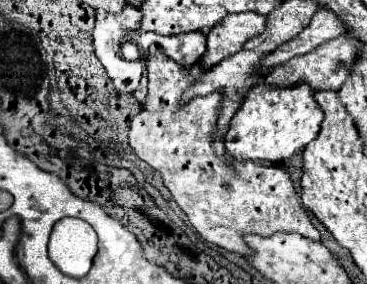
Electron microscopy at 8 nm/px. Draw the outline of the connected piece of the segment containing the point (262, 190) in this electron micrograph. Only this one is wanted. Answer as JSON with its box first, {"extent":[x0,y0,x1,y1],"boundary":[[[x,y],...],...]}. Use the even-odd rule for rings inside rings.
{"extent":[129,44,317,256],"boundary":[[[151,44],[147,70],[149,94],[143,112],[131,120],[129,144],[143,162],[161,174],[171,198],[187,214],[203,240],[245,256],[249,252],[243,244],[245,234],[267,236],[273,232],[301,232],[307,238],[317,234],[305,208],[301,208],[301,198],[287,170],[255,162],[235,162],[233,158],[233,168],[229,168],[215,158],[211,134],[215,132],[221,94],[209,94],[191,100],[187,106],[179,106],[181,94],[205,74],[199,64],[183,74],[181,66],[173,62],[159,44]]]}

